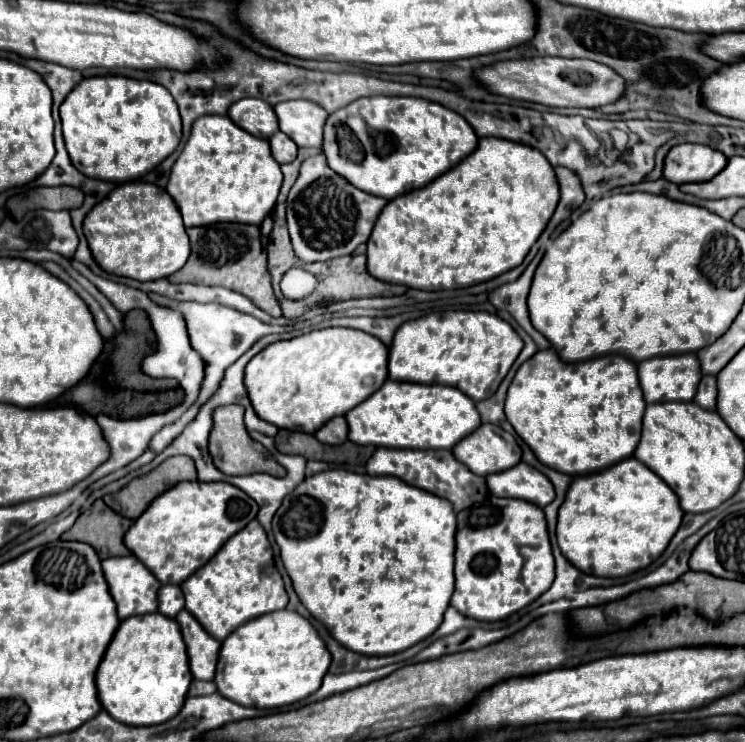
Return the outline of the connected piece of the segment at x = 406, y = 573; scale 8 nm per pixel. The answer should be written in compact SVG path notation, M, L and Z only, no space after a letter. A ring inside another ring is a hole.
M326 470L306 478L284 498L272 530L298 598L344 648L366 656L396 654L418 644L442 624L454 592L456 512L448 500L394 476Z

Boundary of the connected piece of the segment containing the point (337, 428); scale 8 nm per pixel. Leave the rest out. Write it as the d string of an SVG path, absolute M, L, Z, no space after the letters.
M336 416L334 420L326 422L314 436L318 440L320 438L326 438L326 440L320 440L324 444L344 444L348 440L348 424L346 424L346 418L344 416Z

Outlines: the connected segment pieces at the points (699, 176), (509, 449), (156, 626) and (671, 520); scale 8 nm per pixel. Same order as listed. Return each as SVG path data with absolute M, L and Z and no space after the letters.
M702 144L674 146L664 158L664 178L674 184L702 182L716 176L726 166L722 152L706 148Z
M482 424L454 446L454 456L474 474L488 476L520 462L522 452L512 434L496 424Z
M160 612L120 622L96 674L102 708L114 720L130 726L154 726L172 720L188 696L190 682L182 632L174 618L166 618Z
M636 458L606 470L576 476L558 512L558 546L562 554L592 576L618 578L652 564L668 546L682 522L678 496Z

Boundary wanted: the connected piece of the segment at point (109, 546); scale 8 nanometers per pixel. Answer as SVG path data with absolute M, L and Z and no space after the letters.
M96 500L90 514L82 514L76 524L64 532L62 540L78 540L86 542L96 548L100 560L112 558L112 556L126 556L132 554L124 546L124 534L132 526L132 520L118 516L112 512L102 500Z

